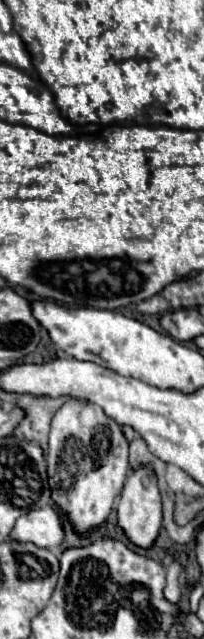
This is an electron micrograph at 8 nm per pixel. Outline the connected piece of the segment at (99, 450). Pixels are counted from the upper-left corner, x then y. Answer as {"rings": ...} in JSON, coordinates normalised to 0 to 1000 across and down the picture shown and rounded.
{"rings":[[[348,623],[270,648],[230,704],[250,782],[328,804],[377,839],[426,839],[534,811],[554,786],[593,773],[632,742],[623,704],[632,692],[613,689],[593,667],[515,651],[485,635]]]}

